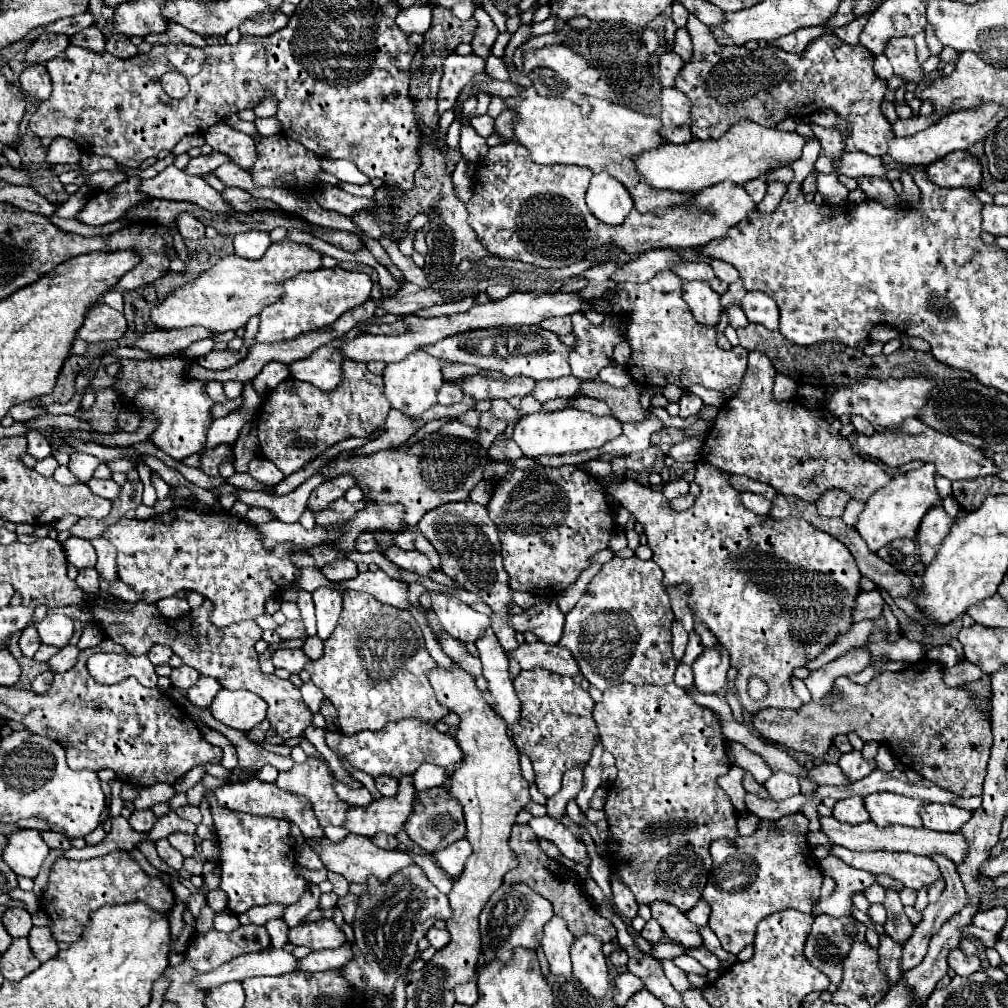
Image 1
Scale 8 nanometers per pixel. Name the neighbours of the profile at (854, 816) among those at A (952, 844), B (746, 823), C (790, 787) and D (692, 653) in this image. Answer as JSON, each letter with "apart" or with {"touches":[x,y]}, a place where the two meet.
{"A":{"touches":[848,822]},"B":"apart","C":"apart","D":"apart"}

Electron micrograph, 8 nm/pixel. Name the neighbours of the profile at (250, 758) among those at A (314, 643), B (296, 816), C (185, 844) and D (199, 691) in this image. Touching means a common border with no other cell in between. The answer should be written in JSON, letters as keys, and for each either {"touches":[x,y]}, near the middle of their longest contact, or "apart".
{"A":"apart","B":{"touches":[247,780]},"C":"apart","D":{"touches":[195,704]}}

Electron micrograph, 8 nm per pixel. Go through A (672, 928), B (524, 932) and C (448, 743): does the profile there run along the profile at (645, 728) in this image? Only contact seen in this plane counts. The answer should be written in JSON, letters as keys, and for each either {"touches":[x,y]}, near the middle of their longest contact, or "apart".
{"A":{"touches":[676,906]},"B":"apart","C":"apart"}

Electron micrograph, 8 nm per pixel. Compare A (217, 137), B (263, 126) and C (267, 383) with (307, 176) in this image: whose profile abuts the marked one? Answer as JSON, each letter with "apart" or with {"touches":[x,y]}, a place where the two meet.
{"A":{"touches":[257,155]},"B":{"touches":[270,135]},"C":"apart"}

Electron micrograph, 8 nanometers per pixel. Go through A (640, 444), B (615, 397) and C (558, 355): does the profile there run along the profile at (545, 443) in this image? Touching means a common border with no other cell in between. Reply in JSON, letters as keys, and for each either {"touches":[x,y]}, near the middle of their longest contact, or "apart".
{"A":{"touches":[614,438]},"B":{"touches":[616,418]},"C":"apart"}

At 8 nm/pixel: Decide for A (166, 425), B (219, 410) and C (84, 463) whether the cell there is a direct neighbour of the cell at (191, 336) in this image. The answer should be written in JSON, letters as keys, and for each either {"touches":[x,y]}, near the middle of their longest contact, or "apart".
{"A":{"touches":[168,355]},"B":"apart","C":"apart"}

